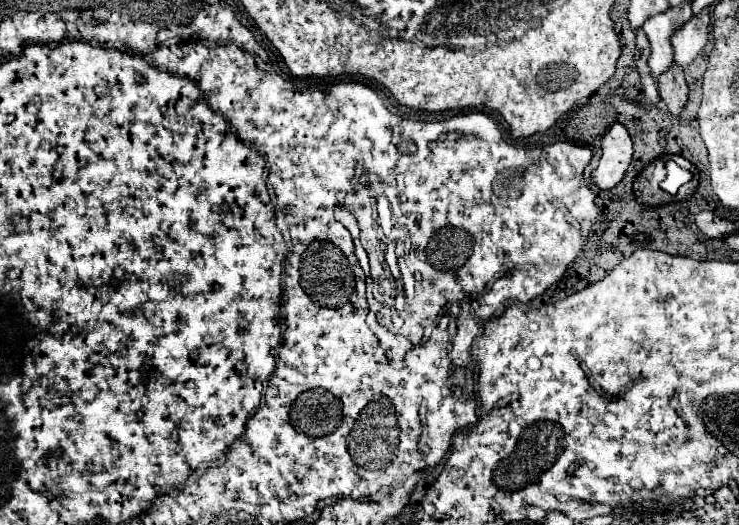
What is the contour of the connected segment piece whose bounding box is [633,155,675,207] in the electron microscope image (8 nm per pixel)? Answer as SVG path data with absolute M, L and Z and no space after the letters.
M663 155L653 159L649 165L643 167L643 171L635 177L633 183L633 195L635 201L647 207L659 207L659 205L667 205L673 203L675 197L661 191L659 189L659 181L665 177L665 163L671 159L671 155Z

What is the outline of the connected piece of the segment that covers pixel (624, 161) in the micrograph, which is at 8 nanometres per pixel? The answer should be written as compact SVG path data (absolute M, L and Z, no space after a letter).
M615 123L601 141L601 161L599 167L593 171L593 183L607 191L613 189L625 175L631 163L631 137L621 123Z

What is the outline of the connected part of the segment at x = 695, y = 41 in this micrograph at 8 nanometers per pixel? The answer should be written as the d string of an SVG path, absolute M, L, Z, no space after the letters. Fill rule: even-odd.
M693 17L677 35L673 35L671 43L675 49L675 63L679 67L689 67L693 59L705 49L709 35L709 23L703 23L701 17Z

